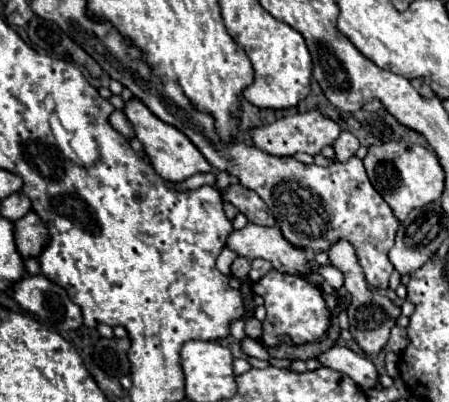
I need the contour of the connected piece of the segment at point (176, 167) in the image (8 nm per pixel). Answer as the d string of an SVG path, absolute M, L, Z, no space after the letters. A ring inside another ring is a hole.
M137 97L129 99L129 101L125 103L123 113L125 113L127 119L131 121L131 125L133 125L133 129L135 129L135 137L141 141L143 151L145 151L145 155L149 157L155 173L157 173L159 177L163 177L165 181L181 183L181 181L185 181L187 177L195 175L195 173L207 173L207 171L211 171L211 165L205 161L205 157L201 155L201 151L187 139L187 135L183 135L183 133L181 133L179 129L175 129L173 125L163 123L157 115L153 115L153 113L149 111L149 107L147 107L141 99L137 99Z

